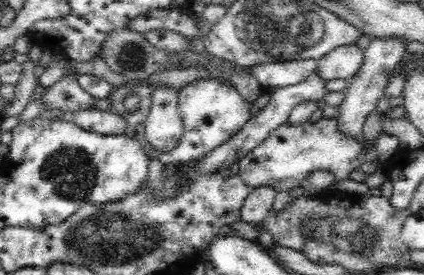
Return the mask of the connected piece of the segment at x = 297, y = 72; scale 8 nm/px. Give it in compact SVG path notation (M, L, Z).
M309 58L284 63L259 63L257 66L252 66L252 74L264 89L275 90L284 86L293 86L305 80L312 72L315 72L317 65L318 61Z

